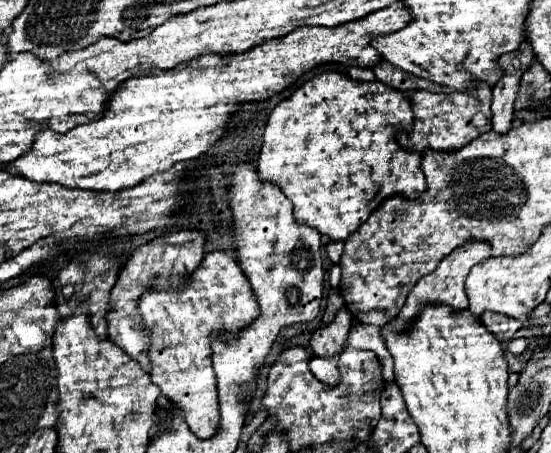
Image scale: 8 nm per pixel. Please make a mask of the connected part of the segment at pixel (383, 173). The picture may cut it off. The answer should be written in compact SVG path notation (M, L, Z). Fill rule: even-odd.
M340 72L320 74L274 108L258 154L258 176L262 182L276 184L286 194L294 204L294 218L298 224L316 228L322 236L328 236L330 242L344 242L386 198L404 196L416 200L420 192L426 190L420 168L422 156L418 152L404 152L396 140L400 130L412 130L412 120L414 114L408 100L378 80L356 82Z

